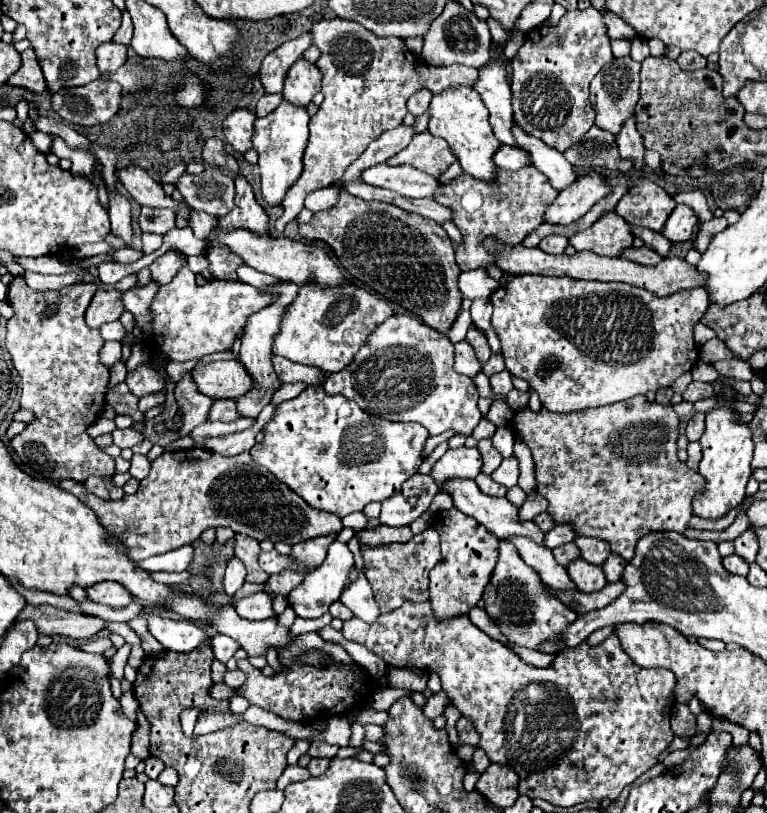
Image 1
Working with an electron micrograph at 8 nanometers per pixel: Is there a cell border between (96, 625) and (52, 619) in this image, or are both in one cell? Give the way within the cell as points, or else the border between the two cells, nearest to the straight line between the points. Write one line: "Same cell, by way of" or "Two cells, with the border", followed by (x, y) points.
Same cell, by way of (70, 623)

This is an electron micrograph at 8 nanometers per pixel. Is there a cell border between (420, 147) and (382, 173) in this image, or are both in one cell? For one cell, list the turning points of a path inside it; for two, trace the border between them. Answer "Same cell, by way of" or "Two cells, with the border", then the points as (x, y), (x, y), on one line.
Two cells, with the border (387, 163), (391, 166), (409, 165), (425, 174), (441, 179)

